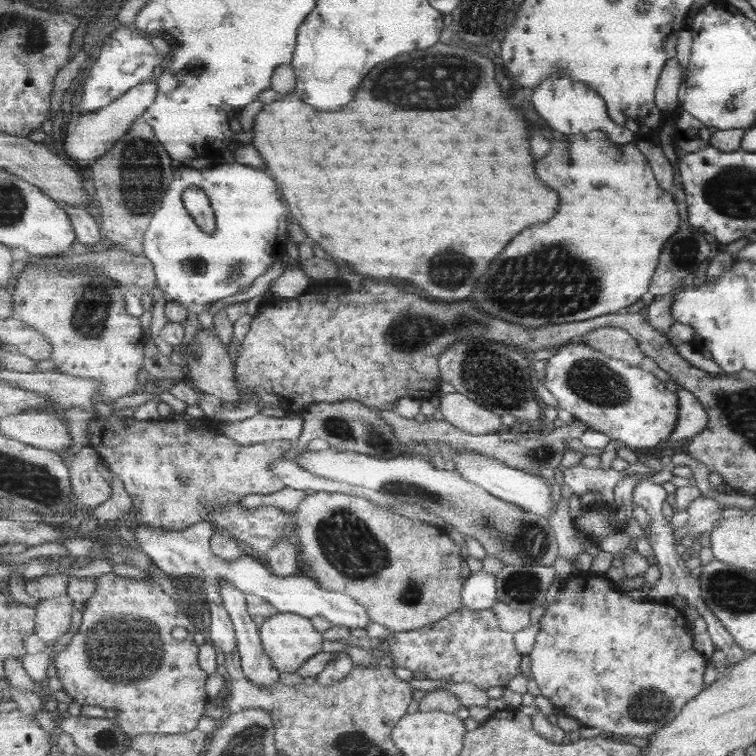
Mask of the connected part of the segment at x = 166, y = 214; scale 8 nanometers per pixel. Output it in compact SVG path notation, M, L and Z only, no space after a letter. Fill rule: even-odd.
M235 161L208 170L177 168L170 192L148 228L145 255L155 264L161 290L190 312L204 314L220 298L252 288L280 258L288 257L288 216L290 210L282 200L278 182L254 166ZM194 184L202 186L212 200L218 214L216 234L206 234L184 204L184 193Z

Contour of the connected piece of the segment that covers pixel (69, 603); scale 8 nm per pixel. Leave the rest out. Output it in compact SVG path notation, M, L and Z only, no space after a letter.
M69 595L42 599L38 604L37 634L47 646L54 646L72 628L74 600Z

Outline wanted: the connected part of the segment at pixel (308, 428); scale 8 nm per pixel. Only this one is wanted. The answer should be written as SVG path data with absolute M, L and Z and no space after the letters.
M347 400L336 403L316 403L310 405L310 408L302 413L302 415L306 420L305 429L302 437L296 441L296 445L300 452L306 451L310 442L319 438L326 440L332 447L337 448L338 450L368 454L374 458L400 458L407 455L411 450L398 439L398 436L396 436L394 432L394 426L380 416L380 411L378 409L372 409L370 406L366 406L356 400Z

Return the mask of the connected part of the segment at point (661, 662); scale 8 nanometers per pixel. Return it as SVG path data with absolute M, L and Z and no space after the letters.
M587 571L573 576L570 580L563 581L556 602L547 604L544 615L542 615L539 622L540 629L536 633L532 651L529 652L531 676L534 676L533 678L539 686L542 696L546 696L552 702L556 711L572 716L581 726L597 728L601 732L611 732L620 737L638 736L640 738L648 736L664 729L670 722L673 722L682 707L706 687L703 683L703 676L708 667L708 659L704 658L702 653L692 647L695 634L692 632L691 623L686 620L683 611L678 610L671 603L650 603L647 600L636 601L617 589L616 584L606 576Z

